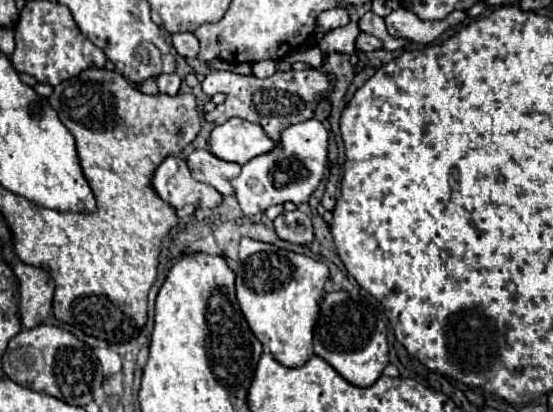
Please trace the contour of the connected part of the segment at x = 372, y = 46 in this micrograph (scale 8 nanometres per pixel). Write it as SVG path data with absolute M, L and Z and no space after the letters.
M362 32L362 34L358 36L358 40L356 40L356 48L358 48L358 50L364 50L364 52L368 52L368 50L380 50L380 48L382 48L382 42L380 42L378 38Z

